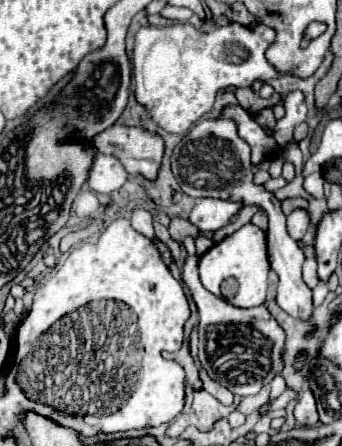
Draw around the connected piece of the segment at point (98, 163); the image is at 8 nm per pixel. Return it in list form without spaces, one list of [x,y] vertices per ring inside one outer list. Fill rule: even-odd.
[[[99,154],[95,158],[95,164],[91,168],[89,180],[87,180],[87,188],[99,194],[111,194],[115,190],[119,190],[125,180],[127,180],[127,170],[121,166],[117,156],[109,156],[109,154]]]

